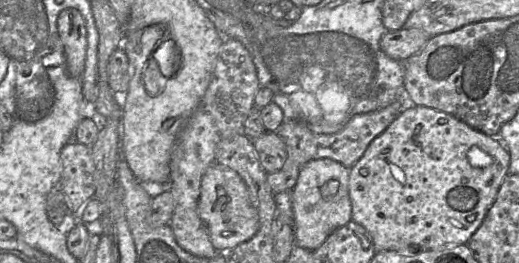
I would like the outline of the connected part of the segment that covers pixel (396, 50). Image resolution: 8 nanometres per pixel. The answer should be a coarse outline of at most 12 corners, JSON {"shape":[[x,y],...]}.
{"shape":[[419,29],[387,31],[381,50],[402,61],[432,36]]}

